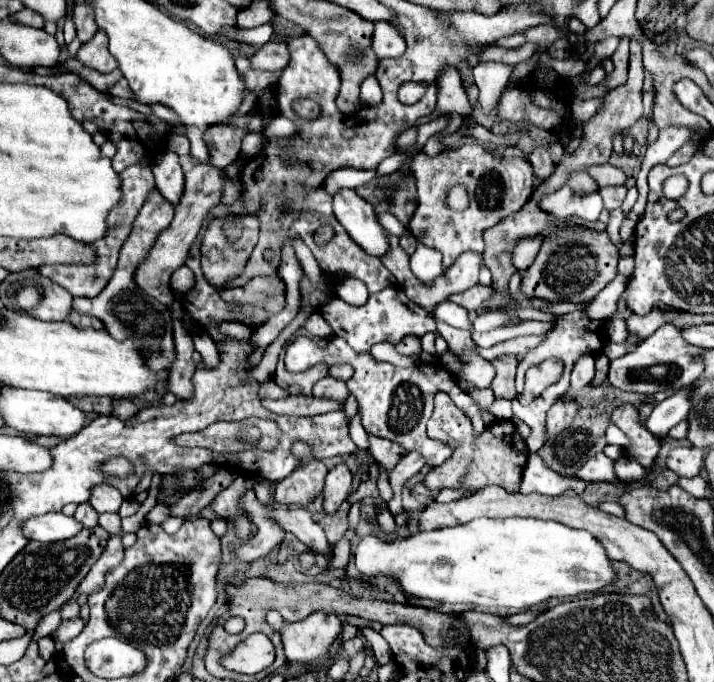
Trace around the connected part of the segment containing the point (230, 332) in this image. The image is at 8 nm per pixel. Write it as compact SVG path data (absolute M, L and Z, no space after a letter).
M220 322L220 324L216 324L216 328L220 330L220 334L226 334L226 336L236 338L236 340L246 340L252 334L252 330L248 326L234 324L234 322Z

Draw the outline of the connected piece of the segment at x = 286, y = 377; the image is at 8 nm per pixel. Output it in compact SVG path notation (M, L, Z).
M317 364L302 374L282 374L282 388L290 395L311 396L314 384L328 375L329 367L326 364Z

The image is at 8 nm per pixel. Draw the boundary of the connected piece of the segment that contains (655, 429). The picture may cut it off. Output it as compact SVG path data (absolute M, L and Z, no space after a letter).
M686 386L684 390L678 390L670 398L662 400L646 420L646 428L652 434L664 438L670 428L688 418L688 412L692 410L692 392L694 386Z

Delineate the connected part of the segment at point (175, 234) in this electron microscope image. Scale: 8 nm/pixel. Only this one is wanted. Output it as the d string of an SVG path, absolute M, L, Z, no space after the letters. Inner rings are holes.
M196 164L188 174L186 174L186 184L184 184L184 196L180 200L180 204L176 206L176 214L172 224L160 232L154 248L150 250L148 258L142 262L142 266L138 268L136 274L136 282L142 290L146 290L150 296L154 296L156 300L160 300L162 304L170 306L174 302L174 296L170 292L170 276L176 268L180 268L190 252L192 242L196 240L200 228L202 228L202 220L208 216L208 212L220 204L222 198L222 188L226 184L226 178L222 174L220 168L214 168L210 164Z

